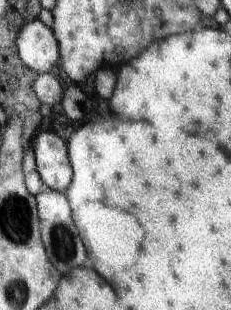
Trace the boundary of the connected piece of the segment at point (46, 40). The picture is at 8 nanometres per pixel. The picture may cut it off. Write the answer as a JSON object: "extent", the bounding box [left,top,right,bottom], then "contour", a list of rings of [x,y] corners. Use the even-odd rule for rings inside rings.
{"extent":[16,19,60,74],"contour":[[[39,19],[26,23],[19,30],[16,44],[22,63],[37,74],[49,73],[60,60],[53,32]]]}

